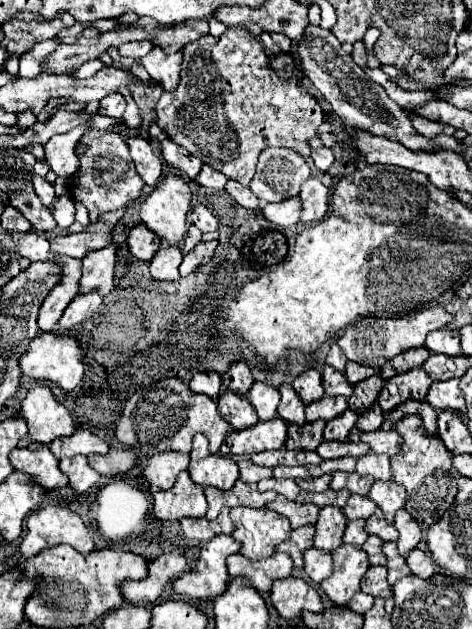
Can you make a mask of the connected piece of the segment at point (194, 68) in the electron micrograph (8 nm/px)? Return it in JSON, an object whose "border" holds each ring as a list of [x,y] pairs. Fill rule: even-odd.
{"border":[[[228,27],[220,37],[202,35],[198,41],[186,45],[182,61],[182,77],[174,91],[162,93],[156,103],[158,127],[168,133],[172,141],[188,149],[194,157],[202,159],[212,169],[218,169],[228,179],[248,185],[256,171],[256,161],[266,147],[298,149],[304,157],[310,155],[310,139],[316,137],[318,127],[324,123],[324,111],[314,95],[300,89],[296,79],[280,79],[266,69],[268,59],[262,43],[252,37],[244,27]]]}

